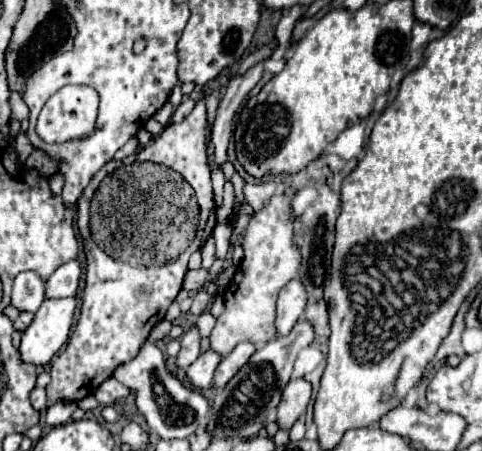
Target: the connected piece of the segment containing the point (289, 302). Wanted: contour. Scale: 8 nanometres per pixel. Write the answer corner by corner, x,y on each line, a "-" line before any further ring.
291,279
279,291
279,299
277,299
277,319
275,319
277,337
285,337
293,329
293,325
303,315
305,303
307,303
307,293
305,293
301,281

